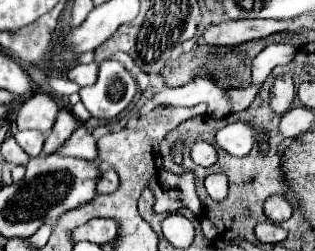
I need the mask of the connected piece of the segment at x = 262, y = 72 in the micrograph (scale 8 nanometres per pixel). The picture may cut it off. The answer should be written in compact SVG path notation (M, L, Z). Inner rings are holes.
M271 44L253 60L253 84L265 82L265 78L271 74L271 70L277 64L287 64L293 60L297 48L287 44Z

